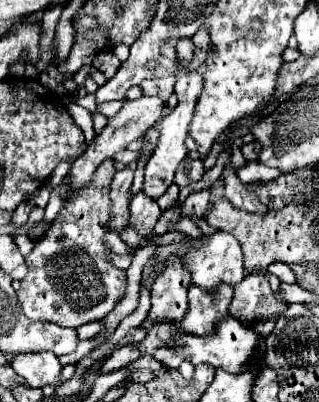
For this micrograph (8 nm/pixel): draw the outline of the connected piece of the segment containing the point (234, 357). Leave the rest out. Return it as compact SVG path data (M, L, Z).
M222 317L222 321L218 321L218 329L214 329L214 333L210 337L192 337L188 333L160 333L160 329L150 329L144 337L144 341L140 343L128 343L120 349L116 349L114 353L110 353L106 357L106 361L102 363L102 373L110 373L122 365L126 365L128 361L142 357L142 355L150 355L154 359L158 359L160 363L164 363L164 367L170 369L178 369L182 361L190 361L194 365L198 363L208 363L212 367L222 367L228 373L240 373L246 367L246 361L250 361L250 357L254 357L254 353L258 351L258 335L244 327L238 319L234 317Z

